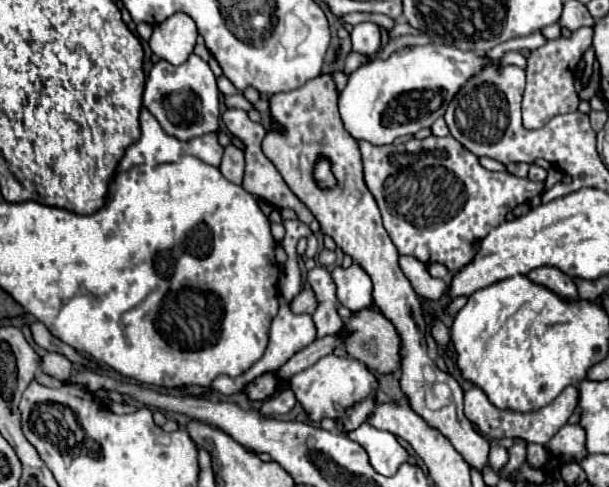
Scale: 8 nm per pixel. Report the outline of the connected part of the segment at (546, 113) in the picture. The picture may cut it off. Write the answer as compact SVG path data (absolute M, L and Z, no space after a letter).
M579 28L569 38L549 40L545 46L533 50L527 56L527 88L523 94L523 126L535 130L547 124L557 114L567 114L577 110L575 92L575 66L579 64L583 52L593 42L593 28Z

